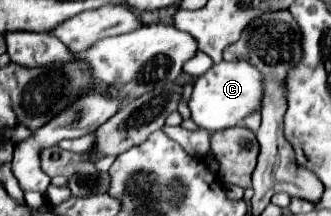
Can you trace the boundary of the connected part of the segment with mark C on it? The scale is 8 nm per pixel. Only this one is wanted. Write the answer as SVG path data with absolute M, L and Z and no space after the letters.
M243 60L219 62L211 66L205 74L201 74L193 84L193 92L189 100L191 120L197 126L211 130L211 132L237 126L243 122L247 114L261 110L261 96L263 96L261 74L251 64Z

